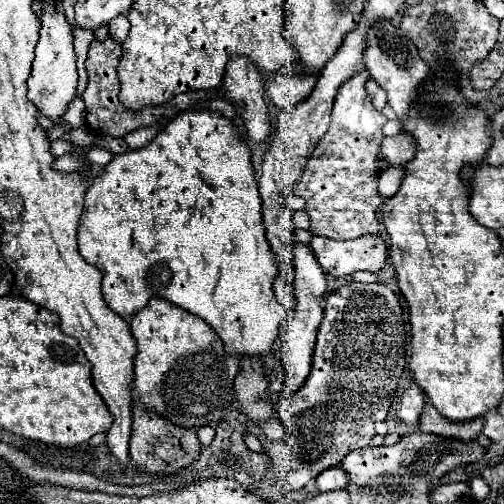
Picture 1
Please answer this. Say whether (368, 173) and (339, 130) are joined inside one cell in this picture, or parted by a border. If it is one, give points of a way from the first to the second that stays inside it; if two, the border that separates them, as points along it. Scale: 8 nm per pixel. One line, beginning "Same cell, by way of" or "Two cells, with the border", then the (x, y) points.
Same cell, by way of (369, 161)

